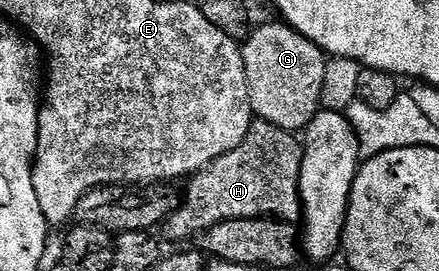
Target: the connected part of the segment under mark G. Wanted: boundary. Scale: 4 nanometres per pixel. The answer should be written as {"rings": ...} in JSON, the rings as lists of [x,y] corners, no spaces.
{"rings":[[[276,21],[259,27],[249,39],[244,39],[241,46],[249,103],[260,121],[270,122],[290,132],[301,132],[320,107],[327,55],[311,40],[285,25],[284,21]]]}

